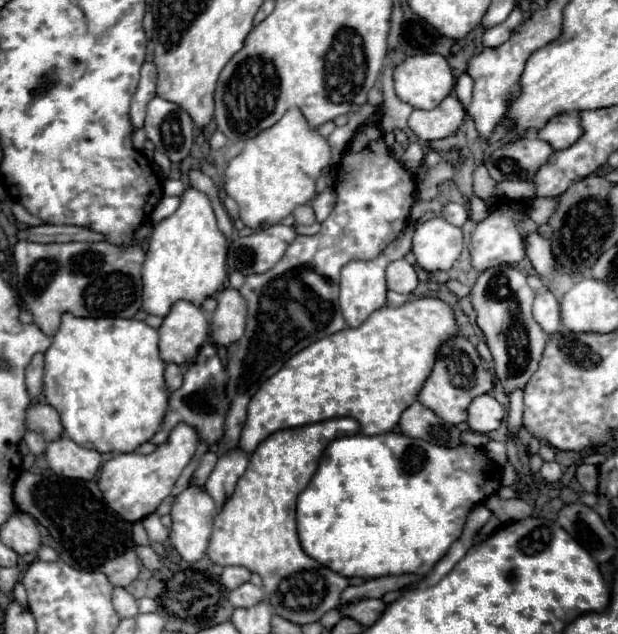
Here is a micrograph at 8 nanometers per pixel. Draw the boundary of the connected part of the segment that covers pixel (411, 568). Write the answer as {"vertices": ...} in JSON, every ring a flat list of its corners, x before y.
{"vertices":[[387,433,387,435,375,435,375,437,365,437,365,435,351,435,351,437,341,437,329,443,325,449,321,463,317,467,317,473,309,481,309,485,303,489,303,493,297,499,297,529,299,529,299,539,307,555,311,555,315,561,321,565,329,567,331,571,343,575,343,577,361,577,361,579,375,579,375,577,385,577,385,575,427,575,433,565,449,551,451,543,461,537,461,531,465,527,467,515,471,509,485,499,489,499,493,493,497,493,501,487,501,467,491,463,485,449,469,447,469,445,459,445,455,449,451,447,439,447,431,445,419,439,411,439,403,433]]}

